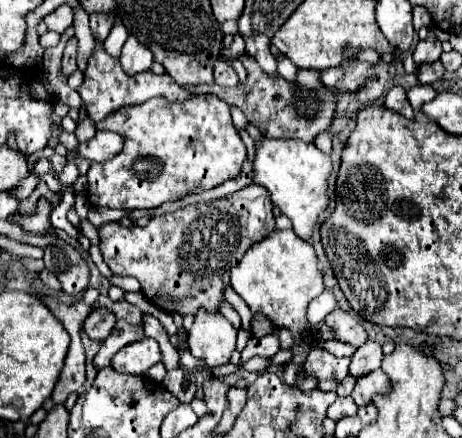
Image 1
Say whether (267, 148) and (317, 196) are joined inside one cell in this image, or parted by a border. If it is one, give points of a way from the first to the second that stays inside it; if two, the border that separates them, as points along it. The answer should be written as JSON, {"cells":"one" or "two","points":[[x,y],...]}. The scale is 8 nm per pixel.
{"cells":"one","points":[[264,159],[313,196]]}

